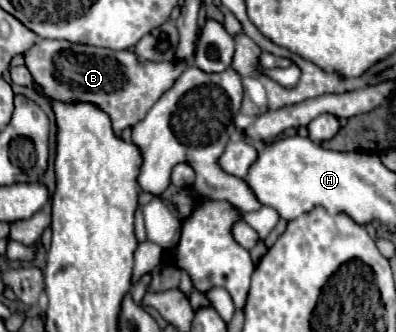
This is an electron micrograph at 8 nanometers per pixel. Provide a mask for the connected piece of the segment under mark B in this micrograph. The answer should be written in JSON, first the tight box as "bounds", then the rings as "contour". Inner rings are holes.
{"bounds":[26,40,188,132],"contour":[[[38,40],[26,54],[26,66],[34,80],[44,88],[44,94],[56,100],[84,100],[100,106],[114,124],[114,132],[140,122],[148,108],[174,84],[174,80],[188,66],[186,62],[164,64],[140,64],[132,50],[108,50],[84,44],[70,44],[64,40]]]}

